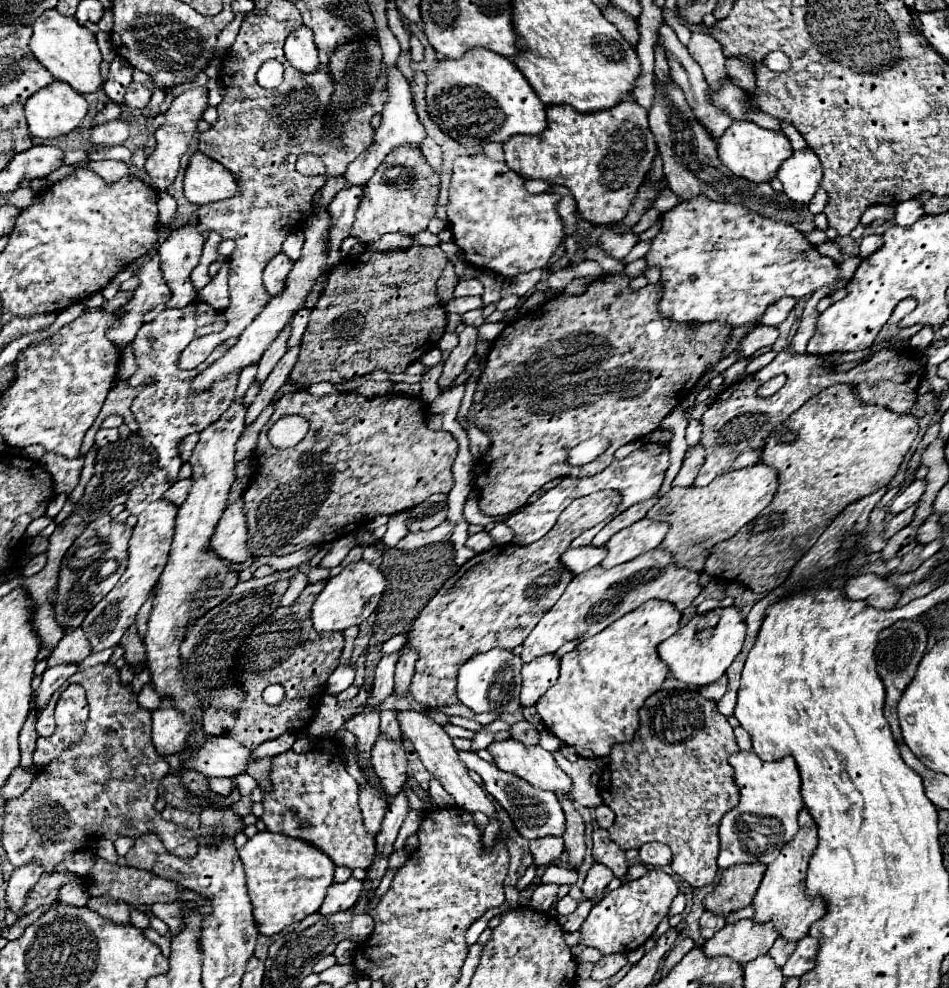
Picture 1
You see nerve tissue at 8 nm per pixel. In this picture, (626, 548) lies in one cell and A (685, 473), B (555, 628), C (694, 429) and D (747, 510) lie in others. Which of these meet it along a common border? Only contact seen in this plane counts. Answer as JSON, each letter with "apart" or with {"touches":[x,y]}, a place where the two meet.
{"A":"apart","B":{"touches":[631,560]},"C":"apart","D":{"touches":[660,521]}}

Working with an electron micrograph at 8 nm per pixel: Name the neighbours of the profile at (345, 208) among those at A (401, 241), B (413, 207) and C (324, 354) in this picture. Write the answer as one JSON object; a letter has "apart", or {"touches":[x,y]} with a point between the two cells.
{"A":"apart","B":{"touches":[355,211]},"C":{"touches":[336,263]}}

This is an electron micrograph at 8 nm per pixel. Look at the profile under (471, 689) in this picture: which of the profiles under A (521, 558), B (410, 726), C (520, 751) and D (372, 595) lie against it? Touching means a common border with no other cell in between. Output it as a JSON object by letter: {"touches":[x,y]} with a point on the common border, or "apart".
{"A":{"touches":[467,661]},"B":"apart","C":"apart","D":"apart"}

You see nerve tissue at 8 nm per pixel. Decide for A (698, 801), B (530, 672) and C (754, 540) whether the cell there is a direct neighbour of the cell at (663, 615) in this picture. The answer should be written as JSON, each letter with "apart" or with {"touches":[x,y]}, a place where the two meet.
{"A":{"touches":[638,723]},"B":{"touches":[553,684]},"C":"apart"}

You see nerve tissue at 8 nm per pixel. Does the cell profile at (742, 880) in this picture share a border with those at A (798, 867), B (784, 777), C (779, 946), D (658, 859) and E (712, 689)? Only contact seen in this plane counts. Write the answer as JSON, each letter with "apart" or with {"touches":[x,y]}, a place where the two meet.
{"A":{"touches":[759,884]},"B":{"touches":[745,863]},"C":"apart","D":"apart","E":"apart"}

